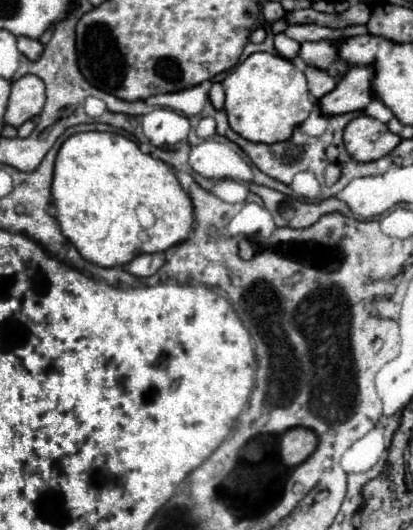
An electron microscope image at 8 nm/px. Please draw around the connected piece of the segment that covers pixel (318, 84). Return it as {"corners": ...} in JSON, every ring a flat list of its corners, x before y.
{"corners":[[311,66,305,68,305,76,307,76,309,92,311,92,317,100,321,100,325,94,329,94,329,92,337,86,337,80,335,80,333,76,329,76,329,74,323,72,323,70,311,68]]}

